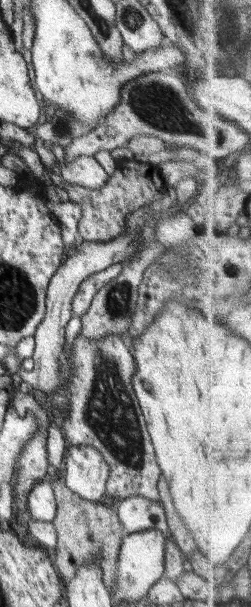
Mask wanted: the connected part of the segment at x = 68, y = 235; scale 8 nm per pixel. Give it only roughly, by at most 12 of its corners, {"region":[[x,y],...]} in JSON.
{"region":[[44,198],[61,227],[67,249],[79,241],[79,214],[73,200],[55,203]]}

